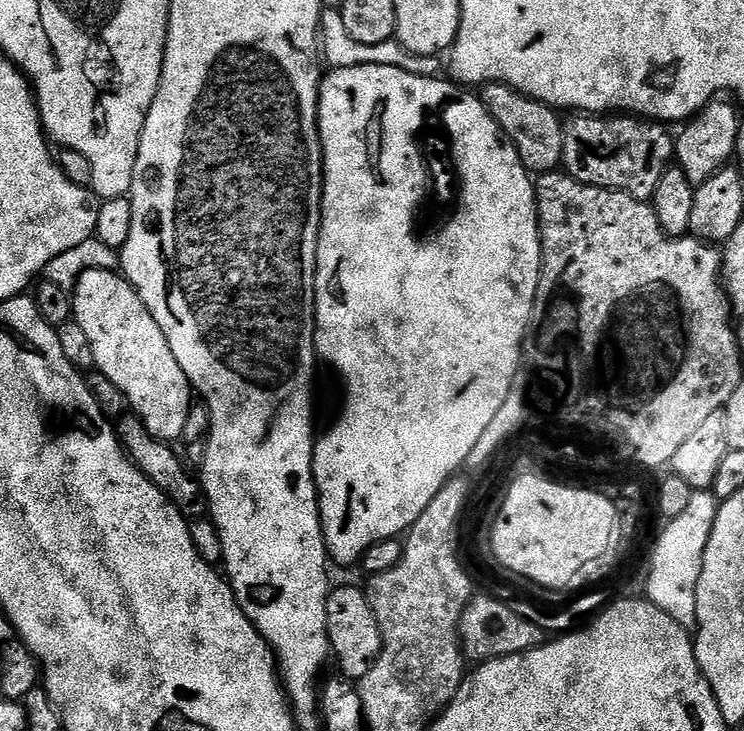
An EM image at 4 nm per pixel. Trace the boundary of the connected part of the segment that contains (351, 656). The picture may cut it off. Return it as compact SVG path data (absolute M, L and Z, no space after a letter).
M333 587L328 593L326 602L326 626L328 627L328 647L334 657L334 664L340 667L339 675L349 682L358 682L378 662L378 658L384 649L382 642L382 630L378 626L378 618L374 618L374 610L368 601L367 591L360 588L336 588Z

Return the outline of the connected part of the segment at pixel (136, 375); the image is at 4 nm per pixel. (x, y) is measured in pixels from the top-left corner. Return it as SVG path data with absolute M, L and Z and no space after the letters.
M90 270L78 278L72 297L72 314L74 322L86 330L86 338L90 338L90 350L94 350L94 365L118 390L122 390L125 401L131 411L139 416L140 421L150 430L154 438L165 442L180 440L186 430L186 418L194 407L194 389L188 383L182 366L178 366L178 358L170 350L170 342L166 342L166 334L154 322L150 310L142 302L136 287L125 280L119 271Z

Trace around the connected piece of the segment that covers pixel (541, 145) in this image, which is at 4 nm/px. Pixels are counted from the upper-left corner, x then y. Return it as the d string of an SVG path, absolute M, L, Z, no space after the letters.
M481 84L478 95L490 118L494 118L501 132L516 147L518 158L529 173L554 172L563 165L564 124L557 109L514 90L508 84Z

